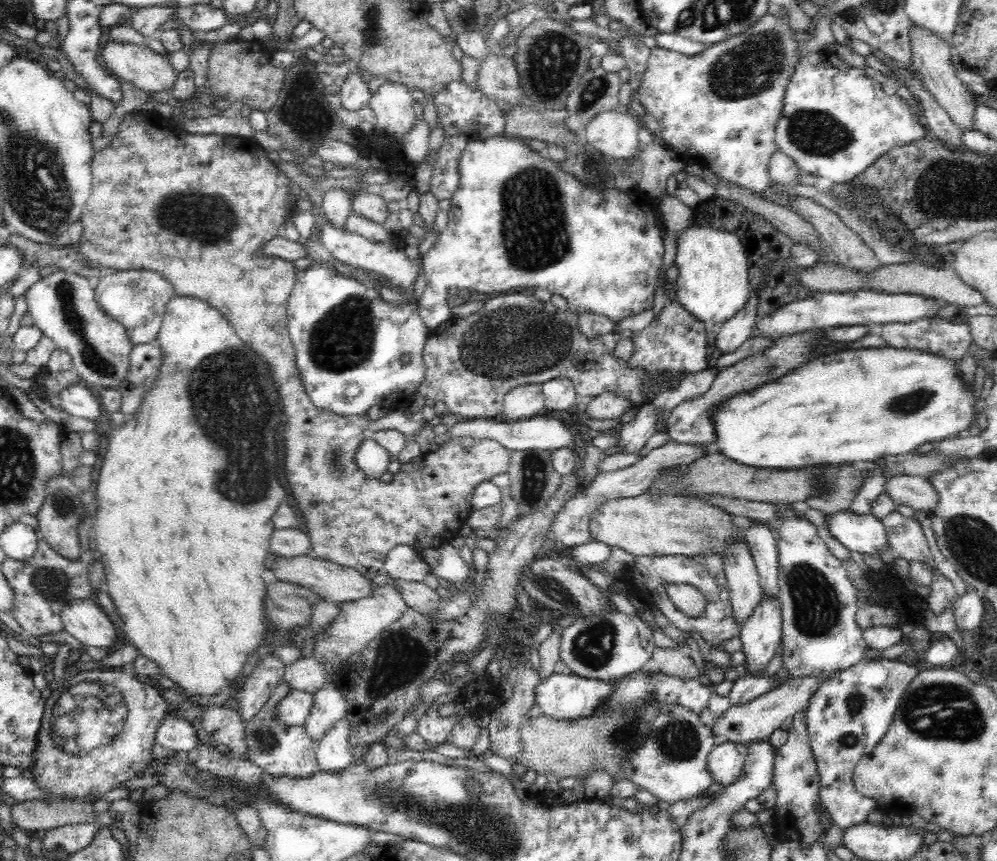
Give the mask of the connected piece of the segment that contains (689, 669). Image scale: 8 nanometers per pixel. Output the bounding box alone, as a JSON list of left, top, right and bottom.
[645,647,700,680]

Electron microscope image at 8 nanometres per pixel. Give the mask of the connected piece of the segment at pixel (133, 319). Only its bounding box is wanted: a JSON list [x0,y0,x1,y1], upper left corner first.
[95,269,174,346]

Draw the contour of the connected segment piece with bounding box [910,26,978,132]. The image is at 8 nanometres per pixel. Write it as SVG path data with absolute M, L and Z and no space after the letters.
M912 27L910 31L912 42L912 63L916 71L924 77L923 84L933 95L941 108L950 116L953 124L956 124L962 132L976 130L974 114L978 108L976 100L964 84L956 77L955 67L951 65L951 49L944 39L932 35L932 31L924 31L918 27Z

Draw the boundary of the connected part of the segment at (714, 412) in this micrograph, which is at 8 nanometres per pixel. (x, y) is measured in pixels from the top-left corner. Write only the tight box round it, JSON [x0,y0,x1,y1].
[710,346,976,470]

